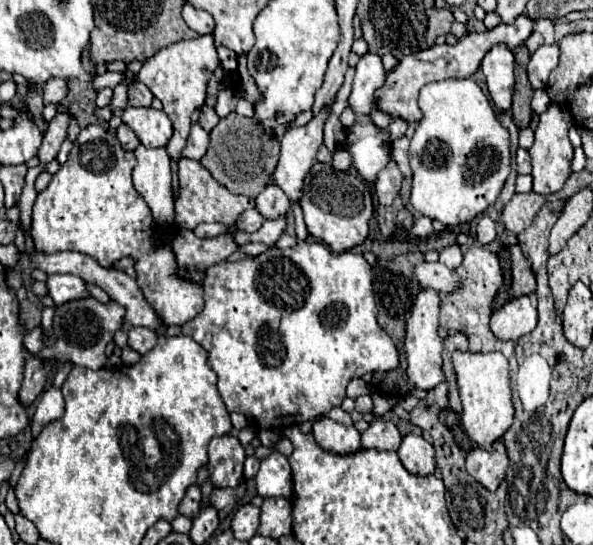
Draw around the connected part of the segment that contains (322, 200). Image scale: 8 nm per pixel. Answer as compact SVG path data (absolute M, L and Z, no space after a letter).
M314 163L304 179L300 207L304 211L304 221L308 233L326 243L332 251L348 251L360 245L368 235L368 221L374 213L370 187L354 173L338 171L326 163Z

